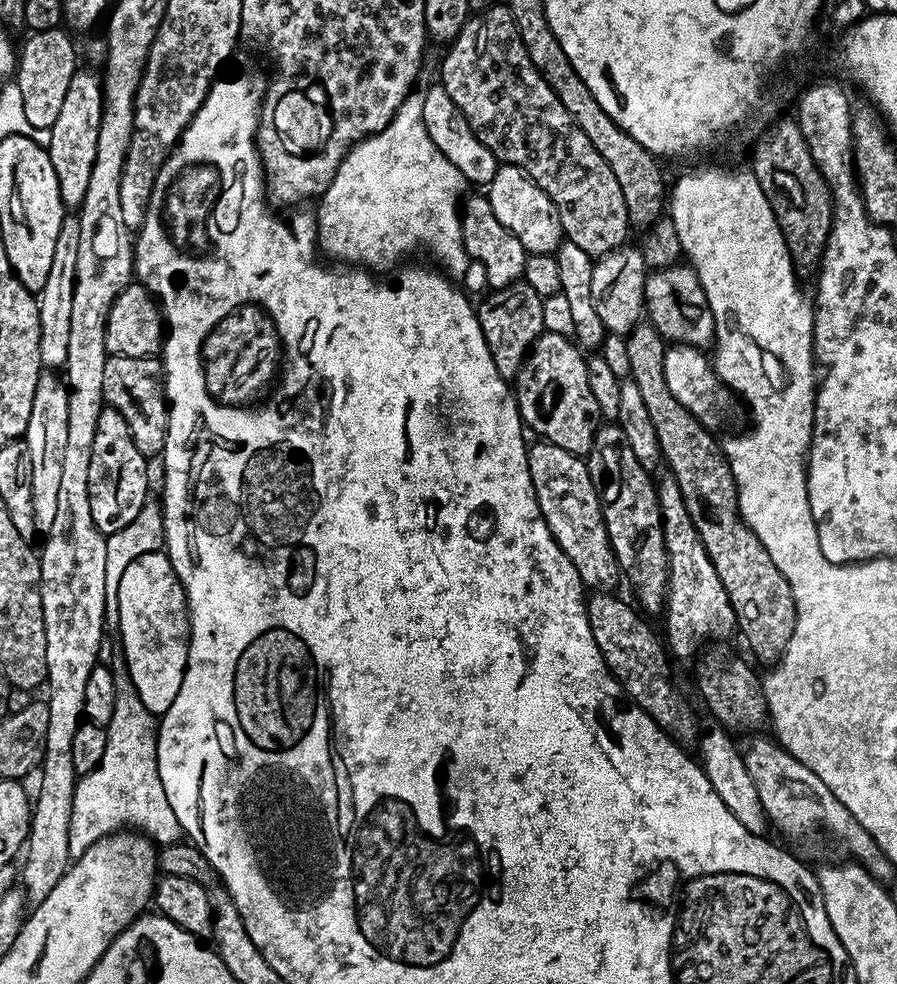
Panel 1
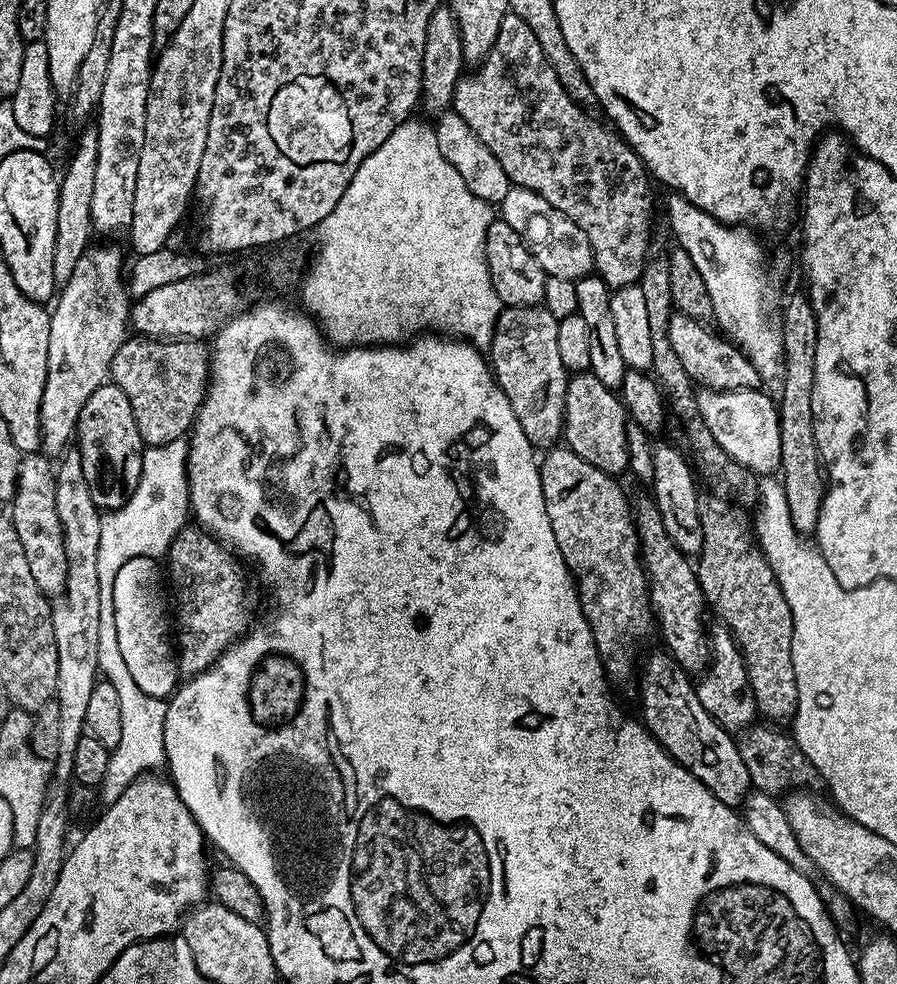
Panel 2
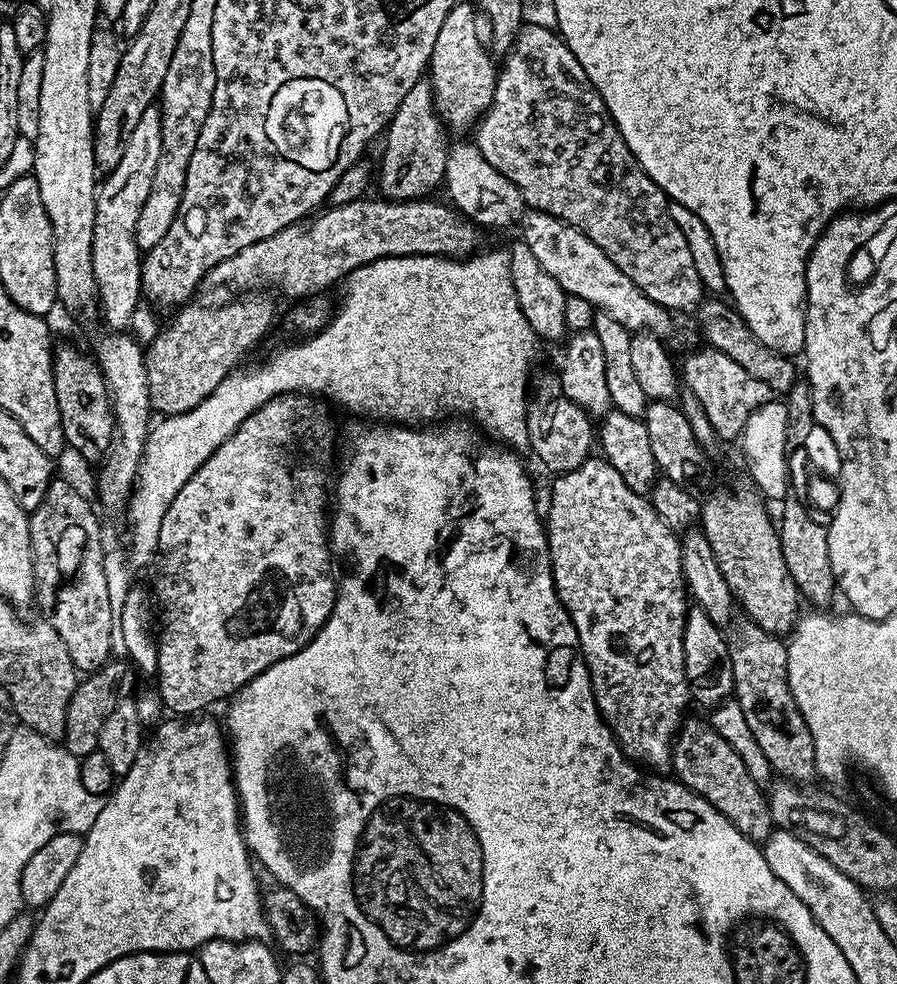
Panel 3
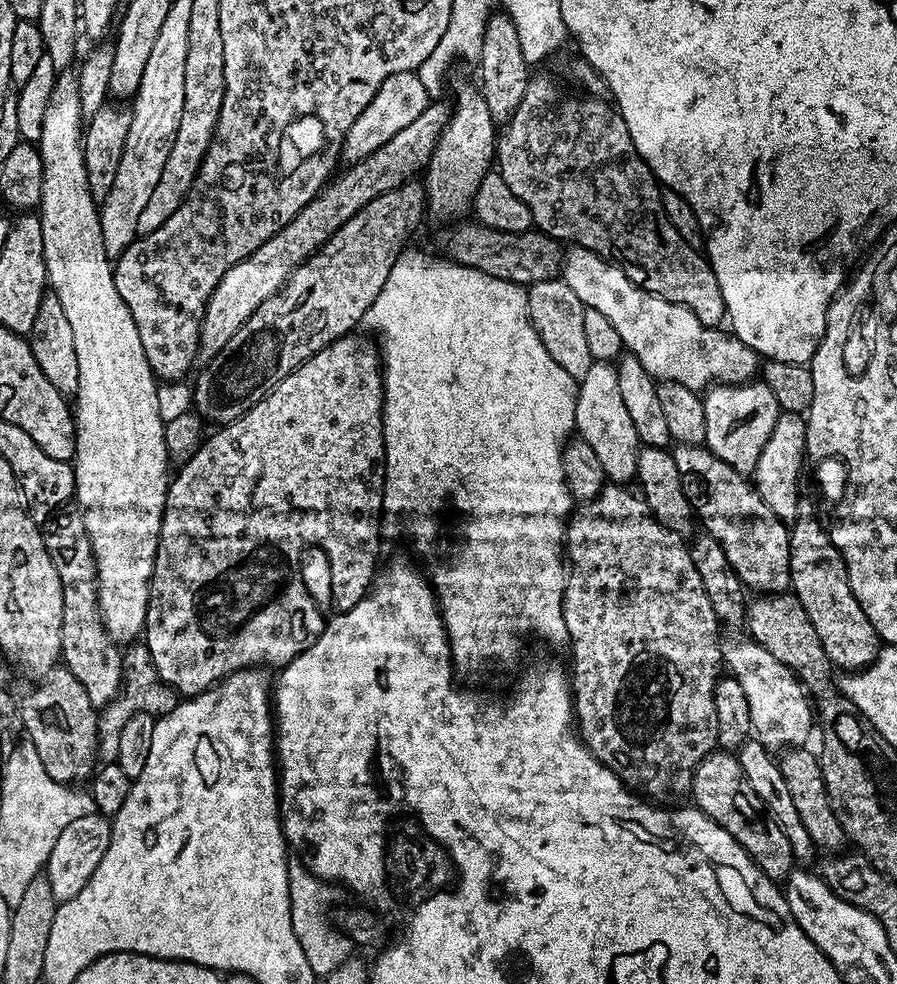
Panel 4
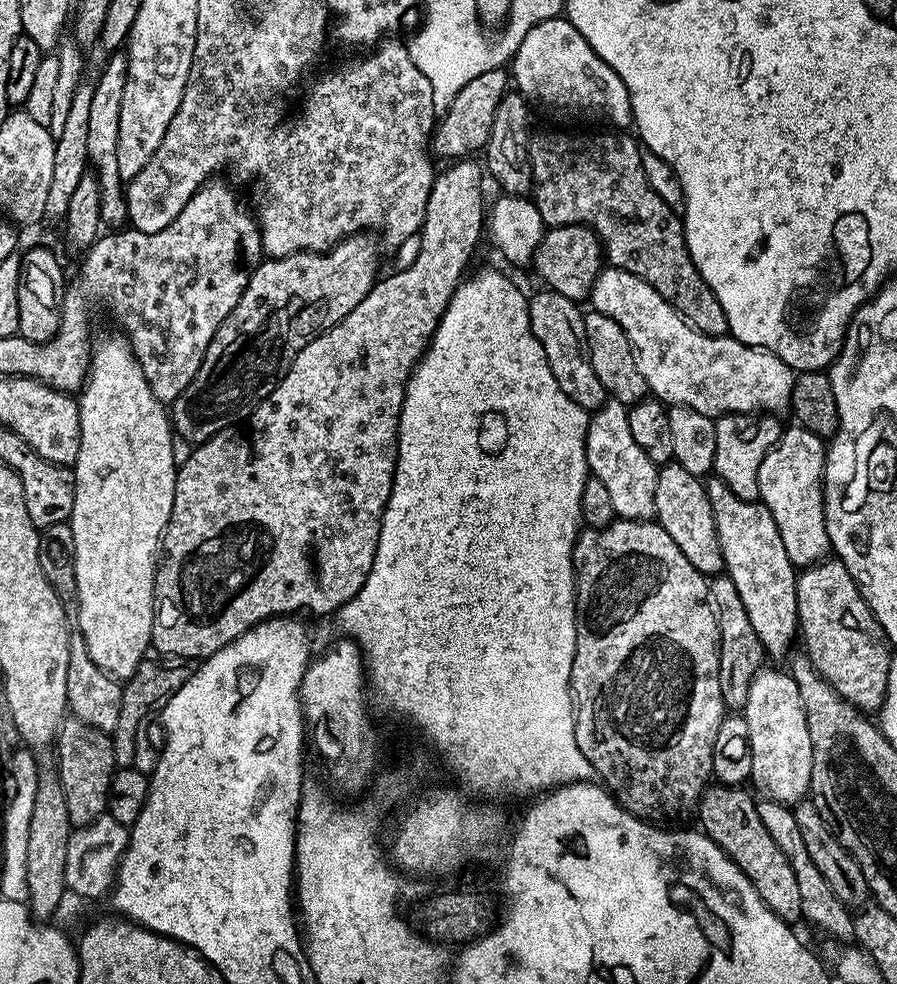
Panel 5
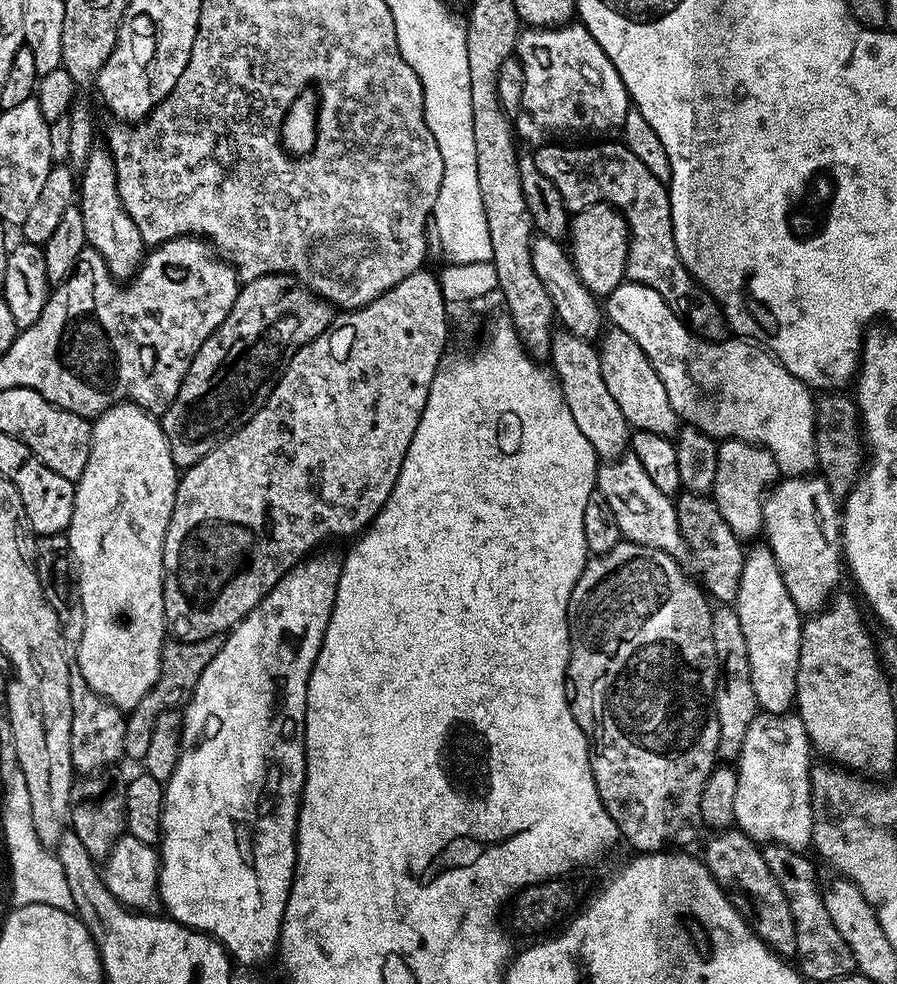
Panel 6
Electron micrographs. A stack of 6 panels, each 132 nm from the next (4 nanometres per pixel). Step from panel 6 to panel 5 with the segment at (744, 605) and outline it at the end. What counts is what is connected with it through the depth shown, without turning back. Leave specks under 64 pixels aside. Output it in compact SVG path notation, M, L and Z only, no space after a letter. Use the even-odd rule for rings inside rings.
M718 478L705 483L704 489L714 510L714 526L722 546L726 575L738 586L738 595L746 606L746 615L758 634L765 653L776 660L793 651L792 639L798 636L798 598L796 597L797 569L786 558L782 534L774 522L774 514L760 500L743 500Z

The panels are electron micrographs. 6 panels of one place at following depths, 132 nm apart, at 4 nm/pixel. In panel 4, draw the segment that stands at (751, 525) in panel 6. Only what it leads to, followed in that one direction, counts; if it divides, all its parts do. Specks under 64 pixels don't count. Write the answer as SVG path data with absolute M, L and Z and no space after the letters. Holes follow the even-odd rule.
M763 382L718 384L707 389L702 399L706 410L706 447L718 458L734 466L734 470L745 474L755 473L758 458L762 458L762 446L770 442L770 434L781 413L774 390L770 390L770 386Z

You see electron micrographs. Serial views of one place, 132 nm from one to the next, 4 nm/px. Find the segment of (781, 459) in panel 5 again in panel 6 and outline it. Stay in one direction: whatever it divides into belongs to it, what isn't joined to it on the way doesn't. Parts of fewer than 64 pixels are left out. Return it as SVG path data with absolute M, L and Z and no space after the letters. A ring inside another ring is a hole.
M819 474L781 479L764 498L762 536L768 549L774 554L778 570L782 574L782 582L786 582L786 590L790 593L790 598L794 598L794 606L801 614L819 612L837 591L836 583L840 580L840 568L842 572L841 519L837 497L833 496L830 486Z

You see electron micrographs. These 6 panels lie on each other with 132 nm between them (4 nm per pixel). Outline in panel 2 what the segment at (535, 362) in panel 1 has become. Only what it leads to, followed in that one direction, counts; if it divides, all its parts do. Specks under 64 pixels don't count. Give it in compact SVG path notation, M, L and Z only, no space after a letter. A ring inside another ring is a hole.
M591 372L573 375L568 381L564 399L563 443L578 458L590 462L609 476L619 477L628 472L628 450L626 448L626 426L629 423L624 402L613 389L602 386Z

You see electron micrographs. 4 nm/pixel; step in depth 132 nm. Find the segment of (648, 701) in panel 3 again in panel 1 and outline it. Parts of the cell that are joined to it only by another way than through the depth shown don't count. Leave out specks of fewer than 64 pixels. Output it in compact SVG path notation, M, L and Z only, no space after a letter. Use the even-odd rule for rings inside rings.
M540 438L535 442L537 444L533 443L528 449L528 469L546 526L566 558L574 562L574 570L578 570L585 589L611 589L621 570L604 525L600 494L590 482L587 463L581 457L562 450L562 446L554 446L549 440Z

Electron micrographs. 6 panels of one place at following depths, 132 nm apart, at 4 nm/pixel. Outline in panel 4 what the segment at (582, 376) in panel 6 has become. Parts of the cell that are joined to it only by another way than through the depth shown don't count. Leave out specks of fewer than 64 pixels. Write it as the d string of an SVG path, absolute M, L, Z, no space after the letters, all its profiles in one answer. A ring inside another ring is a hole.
M562 278L542 280L531 285L527 289L527 294L528 316L532 320L538 338L542 338L542 346L546 346L550 358L554 358L554 362L558 362L558 366L562 366L566 374L577 378L584 376L594 361L582 323L585 306L578 298L578 294L574 294L574 290L570 290L570 286L566 286Z

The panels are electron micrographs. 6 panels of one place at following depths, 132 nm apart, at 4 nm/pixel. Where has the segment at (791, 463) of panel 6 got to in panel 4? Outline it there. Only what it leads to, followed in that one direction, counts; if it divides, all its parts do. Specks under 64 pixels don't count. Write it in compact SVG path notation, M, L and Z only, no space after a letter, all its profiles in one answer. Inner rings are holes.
M572 246L569 249L569 252L567 249L562 256L562 279L566 286L570 286L574 294L578 294L585 308L598 310L598 314L602 314L610 322L610 326L618 330L621 345L632 352L634 358L638 358L638 362L642 362L642 366L646 366L646 370L657 381L678 382L690 390L703 393L718 384L746 384L755 377L752 376L755 372L757 375L756 351L747 348L736 335L727 331L724 333L720 328L702 326L702 322L698 322L698 318L694 318L694 314L686 306L675 304L658 294L640 288L634 282L630 282L630 278L626 278L626 274L618 265L603 260L598 254L579 246Z

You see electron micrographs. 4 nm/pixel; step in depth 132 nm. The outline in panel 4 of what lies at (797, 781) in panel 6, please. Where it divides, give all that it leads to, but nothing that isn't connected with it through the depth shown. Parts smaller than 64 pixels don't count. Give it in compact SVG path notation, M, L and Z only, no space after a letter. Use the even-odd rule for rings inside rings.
M728 630L720 637L720 654L727 671L746 690L746 702L750 702L750 722L755 739L761 740L770 750L804 746L812 732L814 708L808 705L809 693L799 676L795 676L770 650L740 630Z

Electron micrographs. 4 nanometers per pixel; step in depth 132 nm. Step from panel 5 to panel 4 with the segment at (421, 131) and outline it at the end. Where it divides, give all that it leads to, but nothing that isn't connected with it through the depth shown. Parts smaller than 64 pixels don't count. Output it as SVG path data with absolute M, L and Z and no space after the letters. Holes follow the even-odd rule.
M416 72L390 74L390 78L386 78L386 82L382 82L378 94L374 94L374 98L366 106L366 110L362 110L362 114L358 114L358 118L354 118L354 126L350 126L350 130L344 135L343 159L355 162L366 158L374 150L378 150L378 146L390 142L390 138L394 138L394 134L398 134L398 130L410 126L410 122L414 122L414 118L418 118L418 114L422 114L422 110L426 110L429 102L430 97L426 86L422 86Z

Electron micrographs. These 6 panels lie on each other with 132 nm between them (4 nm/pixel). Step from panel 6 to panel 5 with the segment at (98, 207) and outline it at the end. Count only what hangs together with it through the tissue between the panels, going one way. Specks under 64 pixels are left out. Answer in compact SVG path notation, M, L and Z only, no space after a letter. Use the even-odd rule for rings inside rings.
M118 51L109 56L103 65L104 73L94 80L92 89L94 99L90 102L90 119L87 123L86 150L88 151L88 162L94 173L98 186L100 187L100 206L102 210L102 221L108 226L120 226L128 220L128 198L126 195L125 181L120 178L118 170L118 118L122 118L122 94L126 90L126 78L128 77L128 58L123 51Z

